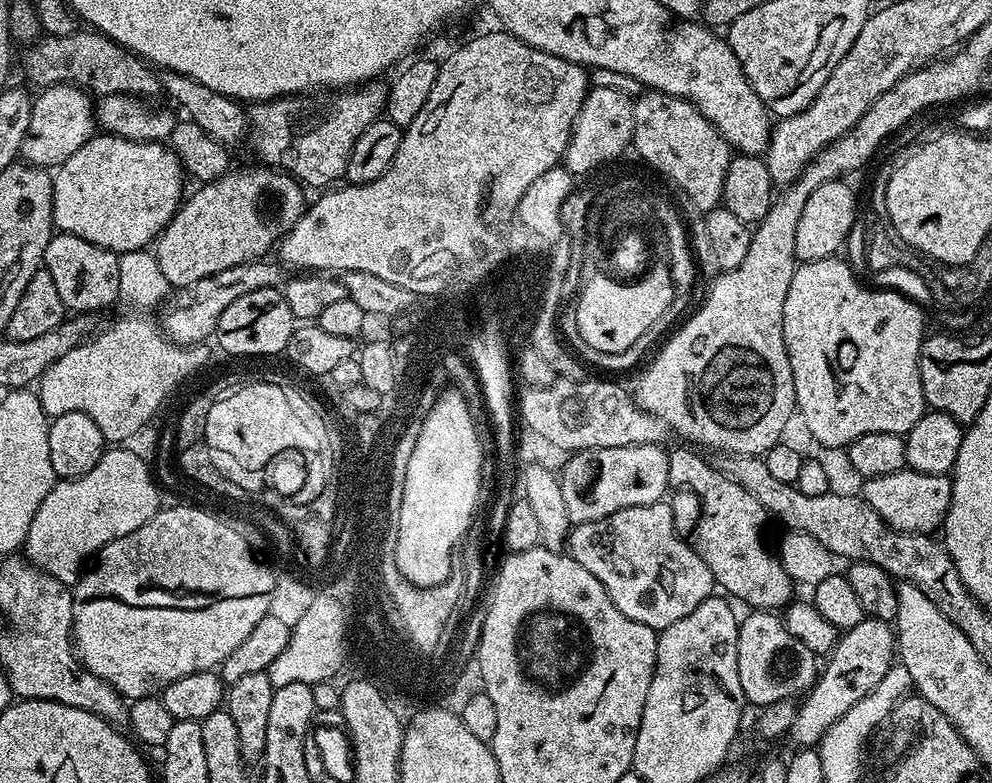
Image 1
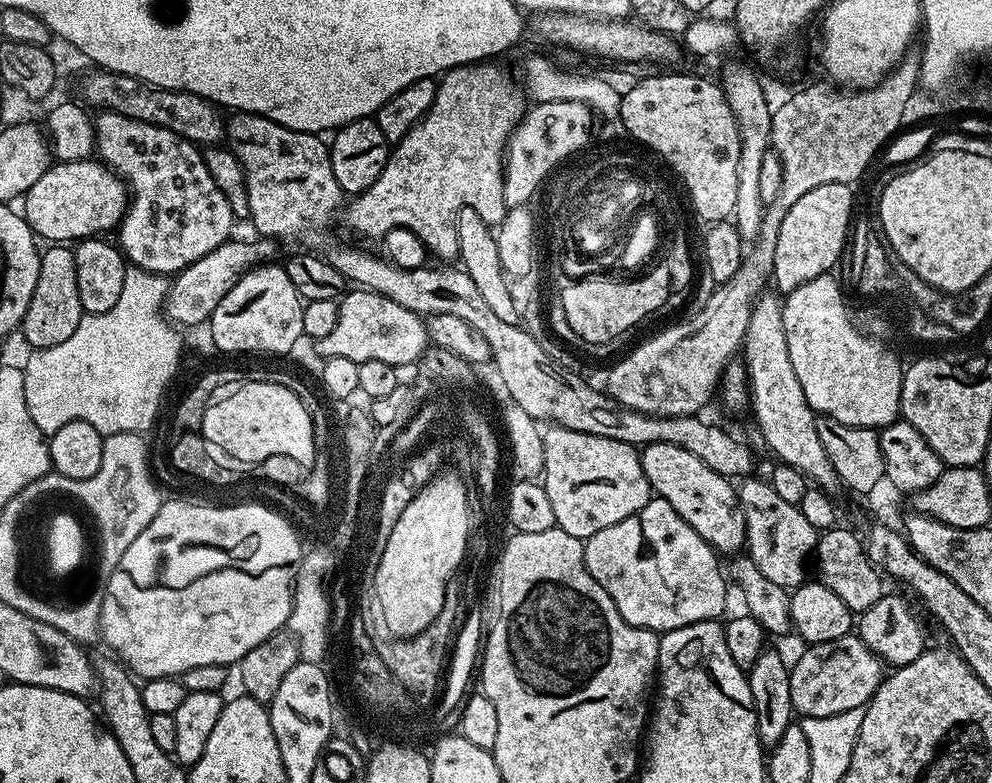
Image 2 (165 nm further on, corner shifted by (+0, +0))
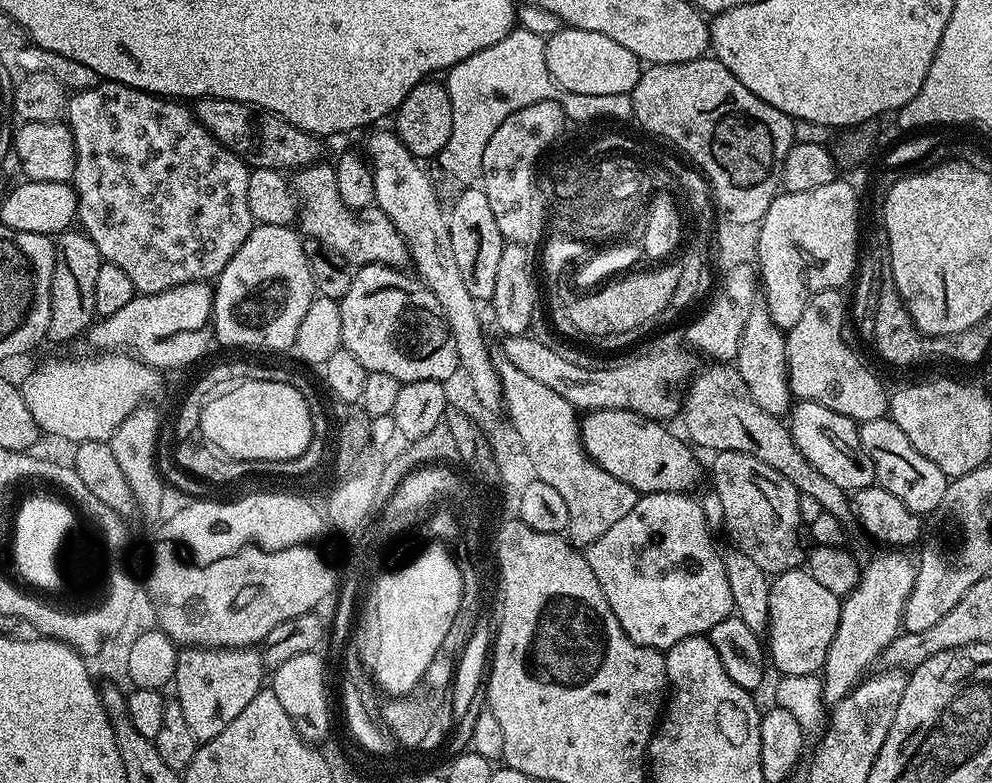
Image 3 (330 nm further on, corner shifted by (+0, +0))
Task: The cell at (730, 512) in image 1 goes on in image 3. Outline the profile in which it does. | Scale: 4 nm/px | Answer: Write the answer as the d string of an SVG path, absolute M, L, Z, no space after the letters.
M598 410L587 413L580 420L580 441L584 443L588 457L602 466L606 474L614 474L618 482L626 482L626 486L638 494L687 493L699 482L697 453L681 440L661 421L651 420L649 416L630 410Z

